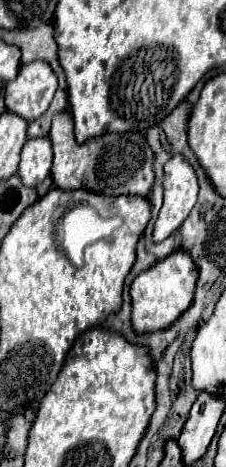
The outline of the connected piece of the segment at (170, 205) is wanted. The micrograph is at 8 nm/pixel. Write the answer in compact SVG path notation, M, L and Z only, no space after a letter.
M174 154L164 164L164 204L154 224L154 242L166 240L188 218L198 196L194 168L182 154Z

